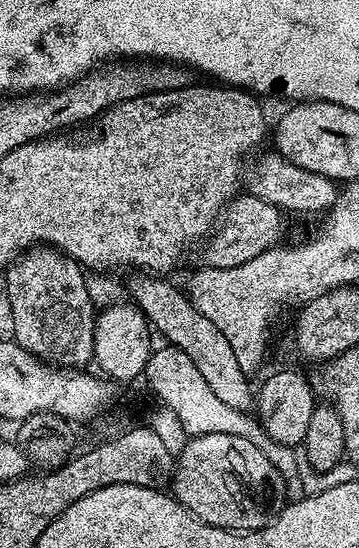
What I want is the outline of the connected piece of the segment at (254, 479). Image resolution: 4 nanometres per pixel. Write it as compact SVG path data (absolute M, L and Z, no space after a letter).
M197 435L188 437L183 446L183 451L178 451L173 462L173 477L169 483L173 491L173 497L182 506L186 506L205 524L216 526L222 530L246 532L260 530L269 525L275 519L278 511L285 505L286 485L281 478L281 472L277 472L254 444L235 435Z

